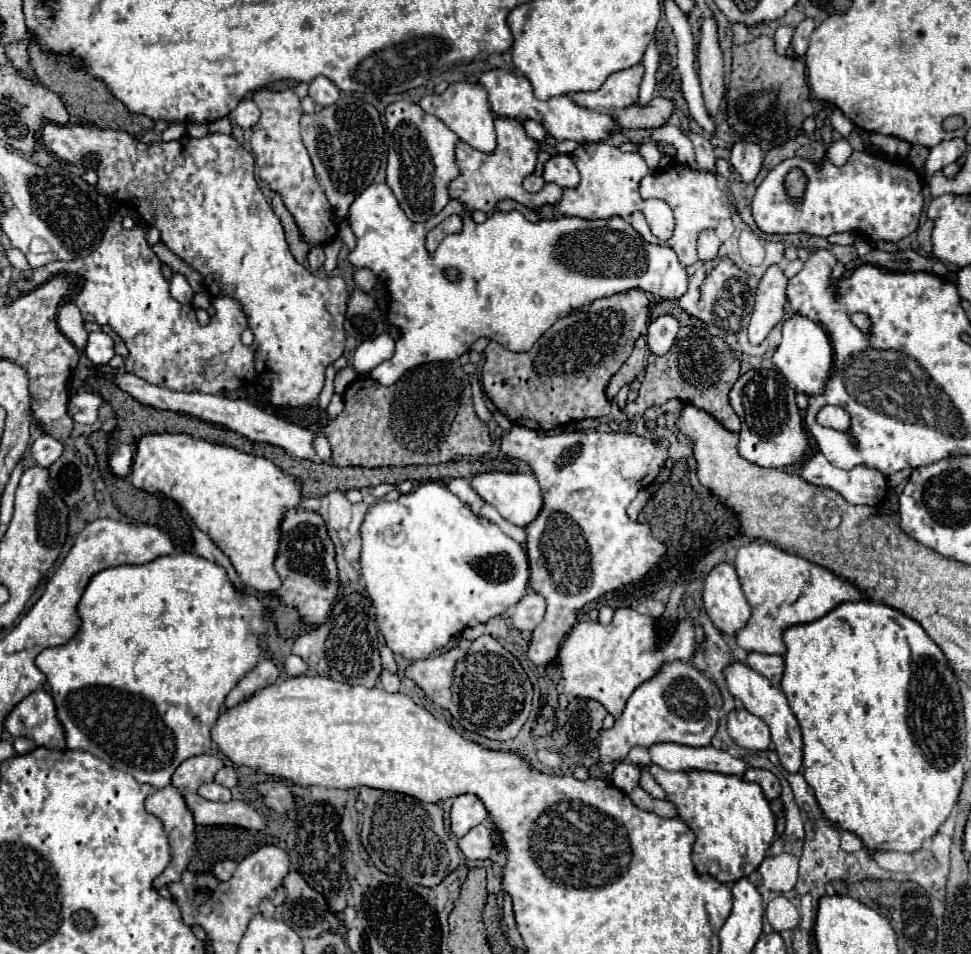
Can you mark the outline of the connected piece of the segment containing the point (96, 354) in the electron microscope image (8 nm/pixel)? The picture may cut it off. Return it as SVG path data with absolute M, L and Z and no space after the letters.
M96 331L96 333L88 335L88 343L86 343L84 353L92 363L106 365L114 357L114 343L106 333Z

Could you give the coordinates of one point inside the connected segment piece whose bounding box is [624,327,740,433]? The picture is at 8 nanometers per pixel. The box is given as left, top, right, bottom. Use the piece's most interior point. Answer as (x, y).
(700, 369)

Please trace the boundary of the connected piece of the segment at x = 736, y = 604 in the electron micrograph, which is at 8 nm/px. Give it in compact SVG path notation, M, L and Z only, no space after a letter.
M718 563L704 579L702 601L712 623L728 635L734 635L750 619L750 605L740 589L734 565Z

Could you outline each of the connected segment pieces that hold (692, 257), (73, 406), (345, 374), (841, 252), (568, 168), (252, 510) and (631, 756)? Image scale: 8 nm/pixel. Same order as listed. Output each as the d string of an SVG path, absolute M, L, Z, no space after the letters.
M670 165L666 169L650 171L642 179L642 183L640 183L640 195L642 195L642 199L658 197L658 199L666 201L672 207L672 211L674 211L676 229L674 229L674 235L668 241L662 241L658 237L654 237L642 211L636 211L634 215L630 215L630 225L648 243L666 245L666 247L674 249L674 253L678 255L678 261L682 265L692 265L692 263L698 261L698 255L696 255L696 239L698 239L700 231L704 229L704 225L718 225L720 219L730 217L730 201L728 201L728 195L722 191L716 173L704 171L704 169L692 169L690 165Z
M80 388L68 401L68 415L82 425L92 425L98 417L98 407L102 405L102 397L90 393L89 389Z
M346 367L346 369L338 371L338 373L336 373L336 379L334 379L334 391L336 391L338 395L342 395L342 393L346 391L346 387L348 387L354 379L356 379L356 373L354 373L352 367Z
M822 245L822 247L812 247L812 249L830 249L830 251L838 257L838 261L842 261L842 263L848 263L848 261L852 261L852 259L858 257L854 245L848 245L848 247L836 247L836 245L824 247L824 245Z
M554 155L544 163L544 181L554 181L560 187L576 187L580 183L578 169L568 155Z
M150 433L142 435L136 443L136 457L130 481L136 489L150 493L164 493L182 505L182 509L192 517L194 525L210 535L222 553L234 565L238 577L246 587L254 587L260 593L270 593L280 587L280 577L274 571L274 557L278 551L280 539L280 521L288 509L298 507L300 503L300 485L272 461L256 455L246 455L238 449L208 443L204 439L194 439L190 435L178 433Z
M632 747L630 753L626 755L626 761L630 763L642 763L642 765L650 765L650 753L646 747Z

